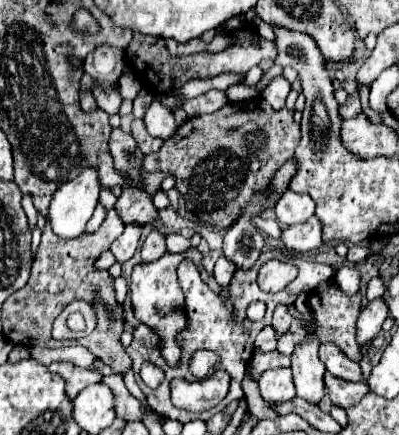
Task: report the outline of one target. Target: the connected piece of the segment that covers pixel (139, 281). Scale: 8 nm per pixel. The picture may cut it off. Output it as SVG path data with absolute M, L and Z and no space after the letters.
M190 248L186 252L180 252L180 254L170 254L166 252L164 256L160 256L158 260L154 262L148 262L148 264L138 264L134 266L132 270L132 280L130 280L130 298L132 298L132 306L134 306L134 314L140 322L148 324L150 328L154 328L160 338L162 338L162 356L168 360L170 366L176 366L178 360L180 360L180 348L178 344L174 342L174 336L186 326L186 314L184 314L184 296L180 292L180 286L176 282L176 268L178 264L184 260L184 258L190 258L200 274L202 274L202 280L214 290L214 292L222 292L222 286L214 280L214 276L206 274L204 266L202 266L202 252L198 248Z

